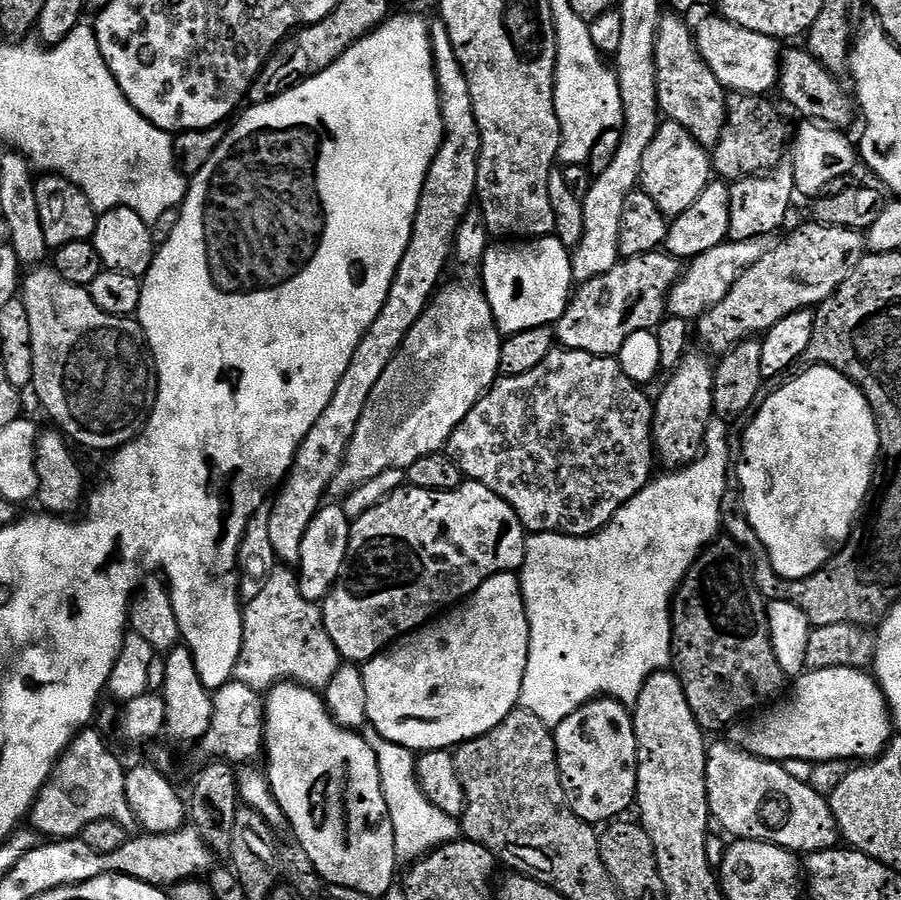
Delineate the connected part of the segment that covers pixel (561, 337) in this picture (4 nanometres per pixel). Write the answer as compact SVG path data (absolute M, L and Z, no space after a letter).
M657 250L641 256L621 259L606 274L585 281L575 289L574 295L567 301L568 309L559 313L554 325L556 339L569 352L585 352L595 356L619 357L624 351L630 334L647 332L659 328L668 311L668 295L682 275L681 261L668 255L667 251Z

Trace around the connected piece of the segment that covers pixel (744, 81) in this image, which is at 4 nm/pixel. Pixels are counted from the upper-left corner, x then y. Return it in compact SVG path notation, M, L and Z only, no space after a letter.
M713 14L709 20L695 25L694 35L706 66L714 70L714 78L718 78L729 93L745 92L763 96L771 93L771 88L773 91L777 87L782 48L771 36L731 24L719 14Z

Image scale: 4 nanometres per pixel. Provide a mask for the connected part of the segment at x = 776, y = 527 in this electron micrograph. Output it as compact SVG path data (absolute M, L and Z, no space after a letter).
M817 364L806 368L808 369L801 376L796 376L789 384L782 385L768 401L765 399L755 409L754 415L751 417L753 420L749 422L748 429L744 432L745 444L741 446L740 452L738 448L741 476L741 488L738 488L738 492L742 497L742 511L747 516L752 529L756 532L759 547L768 551L768 560L770 562L768 564L772 572L781 581L804 580L808 576L813 576L815 572L825 568L829 560L839 552L840 546L848 541L852 536L853 528L857 527L858 517L870 493L873 491L874 477L877 475L878 461L881 459L880 435L878 434L876 419L872 413L870 402L862 394L860 387L849 376L844 376L833 368L827 368L825 364Z

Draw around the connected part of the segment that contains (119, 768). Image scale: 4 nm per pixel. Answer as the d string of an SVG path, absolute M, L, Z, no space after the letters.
M85 730L72 741L63 756L57 761L53 769L52 777L44 784L44 789L40 791L40 796L32 804L30 813L30 824L41 837L44 838L76 838L83 833L90 822L99 820L113 820L118 822L123 828L129 830L137 827L134 814L130 810L130 802L126 794L126 782L128 773L125 765L120 765L120 760L108 749L108 744L103 740L99 731Z

